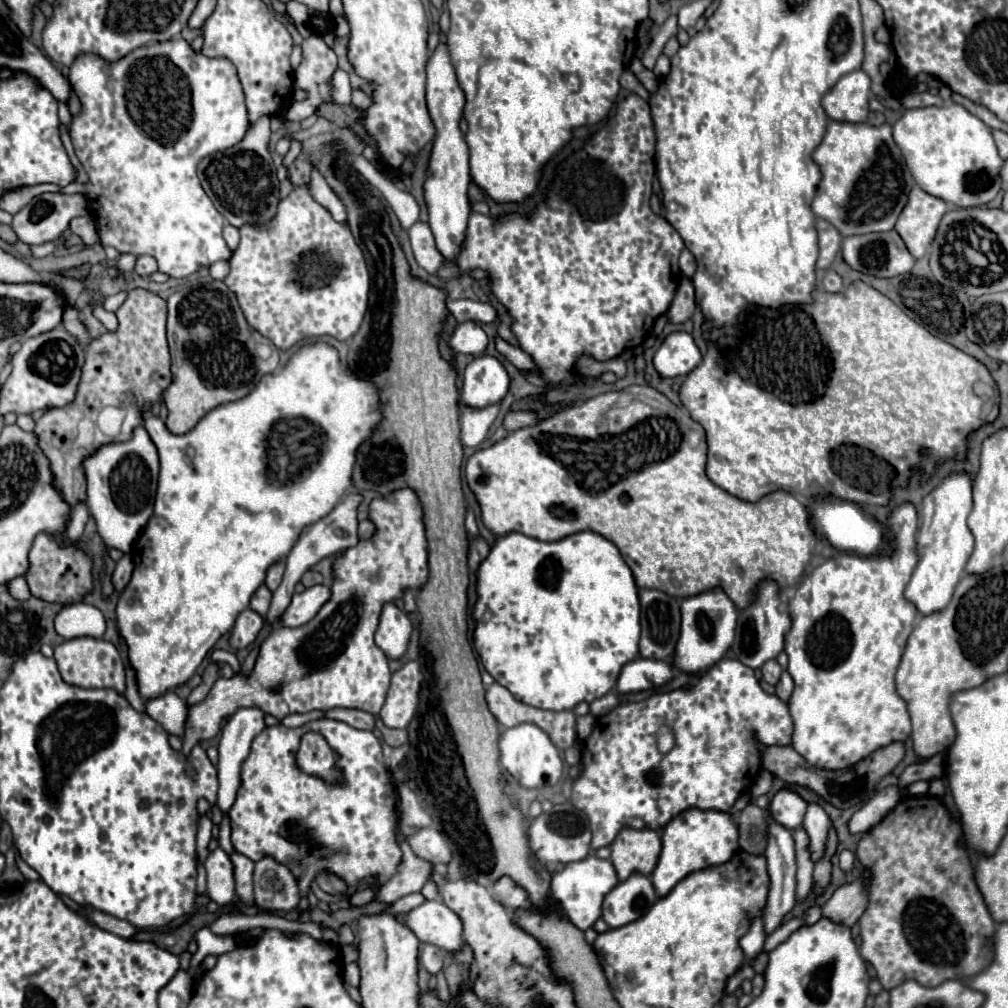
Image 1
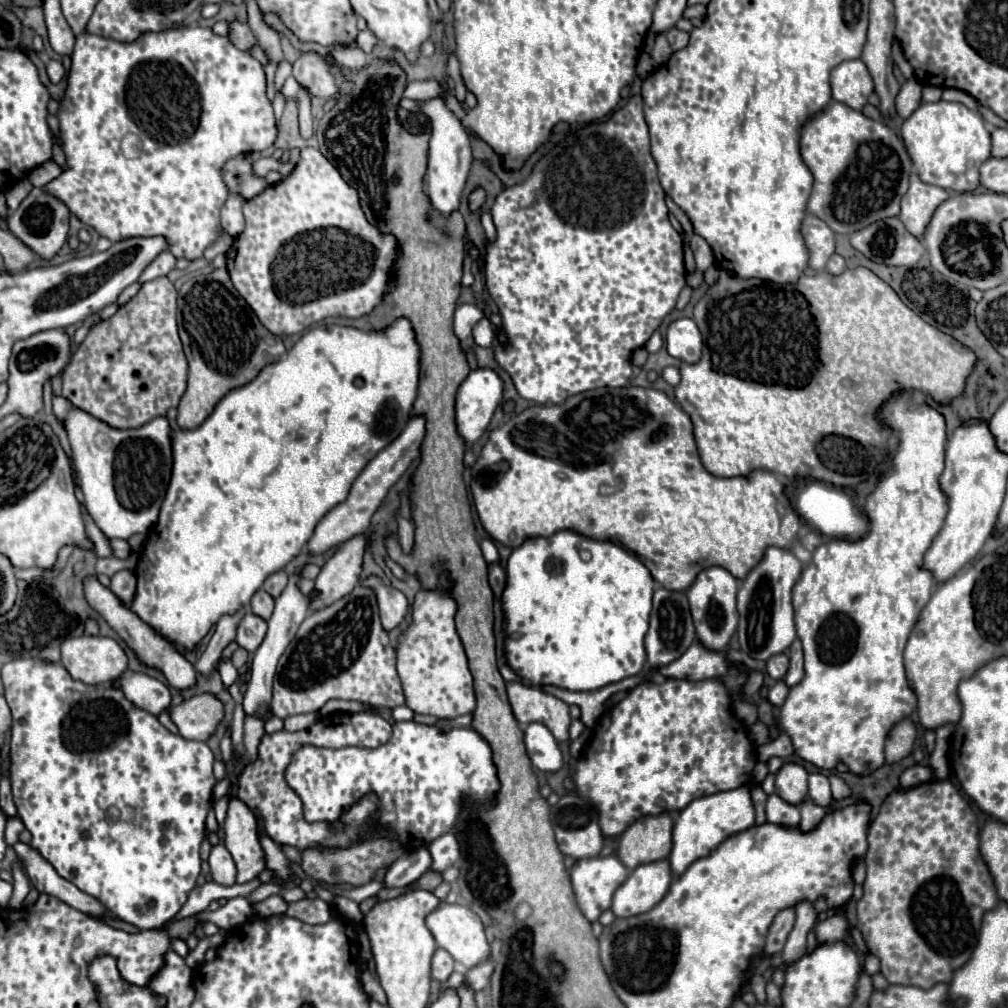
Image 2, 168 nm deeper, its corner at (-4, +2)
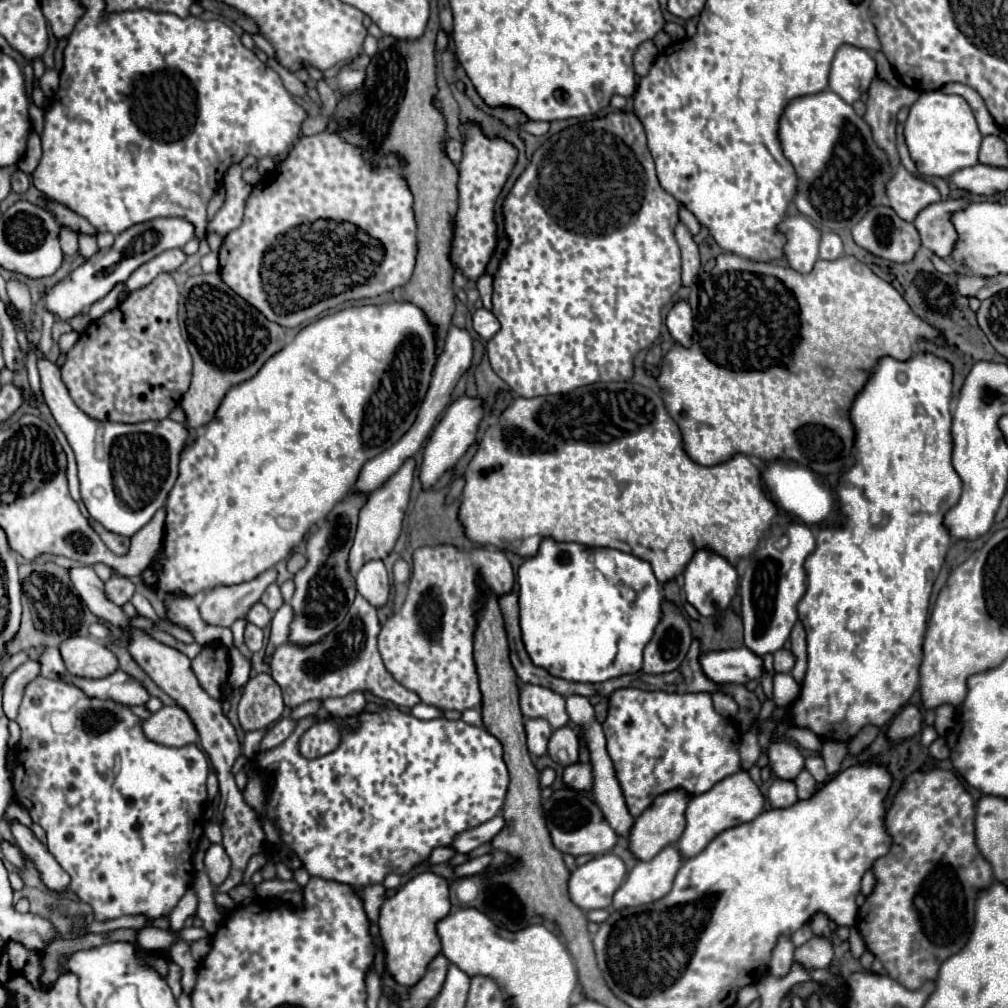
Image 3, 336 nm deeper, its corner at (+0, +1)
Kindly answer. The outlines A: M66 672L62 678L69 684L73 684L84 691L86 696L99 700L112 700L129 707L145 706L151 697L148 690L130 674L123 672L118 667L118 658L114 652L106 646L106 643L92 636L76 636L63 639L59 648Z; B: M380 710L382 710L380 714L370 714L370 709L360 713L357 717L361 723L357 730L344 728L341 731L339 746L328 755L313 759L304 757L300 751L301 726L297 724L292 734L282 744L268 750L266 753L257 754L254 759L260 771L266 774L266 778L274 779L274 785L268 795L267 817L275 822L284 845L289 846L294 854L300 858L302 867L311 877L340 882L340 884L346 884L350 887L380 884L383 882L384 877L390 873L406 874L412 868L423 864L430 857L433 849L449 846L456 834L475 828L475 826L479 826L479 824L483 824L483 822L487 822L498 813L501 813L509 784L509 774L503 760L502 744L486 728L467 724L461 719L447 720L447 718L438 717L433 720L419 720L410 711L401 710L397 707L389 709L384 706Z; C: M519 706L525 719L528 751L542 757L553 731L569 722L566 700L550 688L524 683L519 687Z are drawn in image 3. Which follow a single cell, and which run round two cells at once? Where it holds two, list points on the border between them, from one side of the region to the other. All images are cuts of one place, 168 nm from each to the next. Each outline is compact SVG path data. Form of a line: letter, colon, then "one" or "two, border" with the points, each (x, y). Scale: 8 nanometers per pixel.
A: two, border (118, 669), (106, 677), (97, 678), (80, 677), (66, 672)
B: one
C: two, border (525, 719), (542, 717), (549, 724), (552, 731)

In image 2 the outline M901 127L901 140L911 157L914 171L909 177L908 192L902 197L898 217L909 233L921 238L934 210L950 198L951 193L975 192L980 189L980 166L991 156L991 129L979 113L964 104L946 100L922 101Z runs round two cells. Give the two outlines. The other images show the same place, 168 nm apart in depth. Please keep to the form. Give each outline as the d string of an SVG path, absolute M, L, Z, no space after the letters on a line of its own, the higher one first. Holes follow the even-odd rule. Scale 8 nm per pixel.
M922 101L901 127L901 140L922 182L937 185L950 193L980 189L980 166L991 156L991 129L979 113L961 103Z
M913 171L909 177L908 192L901 200L898 217L909 233L921 238L934 210L950 197L949 190L922 182L917 172Z

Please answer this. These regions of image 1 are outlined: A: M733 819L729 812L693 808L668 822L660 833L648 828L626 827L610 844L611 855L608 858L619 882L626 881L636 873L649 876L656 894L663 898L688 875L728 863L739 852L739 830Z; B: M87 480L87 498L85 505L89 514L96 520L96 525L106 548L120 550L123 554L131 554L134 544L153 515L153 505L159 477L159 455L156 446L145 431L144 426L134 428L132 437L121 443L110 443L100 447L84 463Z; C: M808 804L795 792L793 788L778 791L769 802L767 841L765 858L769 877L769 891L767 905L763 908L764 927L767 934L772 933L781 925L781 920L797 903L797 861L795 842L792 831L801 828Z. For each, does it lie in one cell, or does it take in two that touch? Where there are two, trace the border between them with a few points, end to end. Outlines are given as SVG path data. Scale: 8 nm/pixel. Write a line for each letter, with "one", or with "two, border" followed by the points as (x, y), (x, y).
A: two, border (660, 833), (661, 849), (656, 864), (649, 876)
B: one
C: two, border (768, 817), (780, 824), (791, 831)

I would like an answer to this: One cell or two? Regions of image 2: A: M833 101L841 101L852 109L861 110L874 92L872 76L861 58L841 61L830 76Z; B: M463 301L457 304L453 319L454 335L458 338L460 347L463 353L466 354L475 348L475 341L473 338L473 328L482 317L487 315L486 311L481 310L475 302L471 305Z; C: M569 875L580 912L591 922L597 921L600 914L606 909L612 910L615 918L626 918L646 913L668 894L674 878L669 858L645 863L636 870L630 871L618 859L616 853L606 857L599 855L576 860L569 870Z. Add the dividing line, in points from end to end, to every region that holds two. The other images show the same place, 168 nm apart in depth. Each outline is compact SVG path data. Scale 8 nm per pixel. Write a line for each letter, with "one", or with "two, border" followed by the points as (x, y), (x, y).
A: one
B: one
C: two, border (630, 871), (628, 876), (615, 889), (610, 908)

